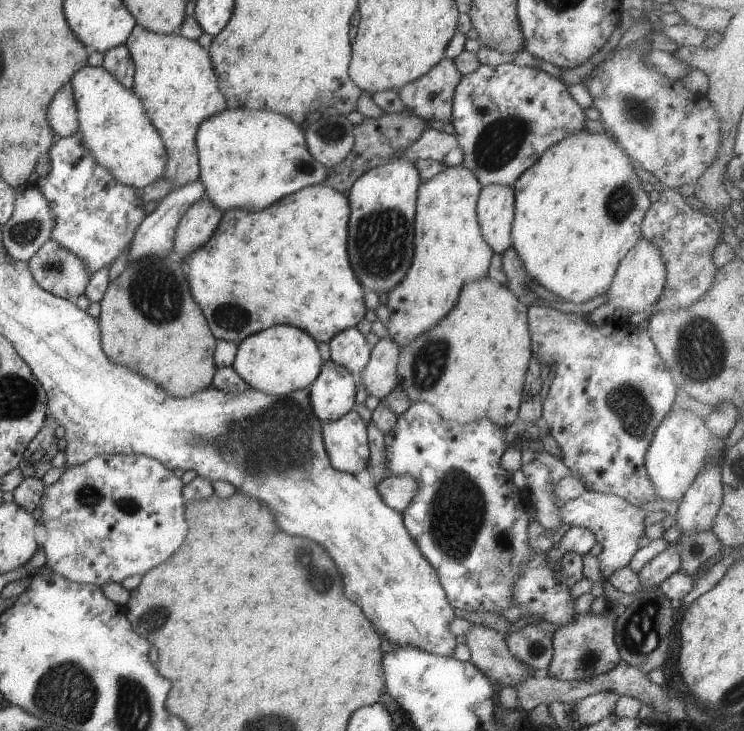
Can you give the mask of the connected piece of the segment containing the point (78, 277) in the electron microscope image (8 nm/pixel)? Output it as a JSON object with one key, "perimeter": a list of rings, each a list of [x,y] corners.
{"perimeter":[[[48,239],[26,264],[38,287],[63,299],[75,301],[91,278],[87,266],[55,240]]]}

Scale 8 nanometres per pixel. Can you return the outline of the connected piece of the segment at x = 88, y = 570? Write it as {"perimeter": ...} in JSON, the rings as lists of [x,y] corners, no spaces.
{"perimeter":[[[109,455],[97,456],[87,460],[83,464],[68,468],[53,482],[53,484],[45,485],[41,492],[41,500],[37,504],[40,510],[39,520],[36,522],[42,525],[47,533],[45,543],[43,544],[43,552],[45,553],[45,565],[51,569],[54,574],[60,575],[62,578],[77,583],[85,583],[95,587],[105,586],[105,584],[119,584],[122,580],[133,575],[143,576],[149,572],[151,568],[159,566],[159,562],[165,562],[169,558],[169,554],[175,553],[175,550],[181,545],[181,540],[187,532],[185,526],[185,518],[181,516],[183,510],[183,500],[181,495],[182,484],[180,478],[177,478],[172,471],[164,468],[157,460],[152,460],[144,455]]]}

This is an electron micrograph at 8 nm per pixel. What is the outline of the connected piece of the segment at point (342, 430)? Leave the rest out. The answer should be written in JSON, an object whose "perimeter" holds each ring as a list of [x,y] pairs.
{"perimeter":[[[349,410],[341,418],[321,426],[325,453],[331,468],[355,475],[368,466],[369,450],[366,424],[357,412]]]}

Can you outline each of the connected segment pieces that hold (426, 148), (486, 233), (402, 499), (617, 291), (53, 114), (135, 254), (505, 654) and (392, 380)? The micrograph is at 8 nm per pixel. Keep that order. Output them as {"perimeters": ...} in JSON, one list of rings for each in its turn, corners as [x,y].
{"perimeters":[[[[427,124],[425,132],[410,144],[407,151],[397,152],[397,159],[408,160],[411,163],[417,160],[431,160],[446,167],[461,165],[461,148],[457,144],[454,134],[436,132]]],[[[484,185],[476,201],[476,218],[481,236],[494,254],[511,247],[510,229],[514,216],[512,188]]],[[[407,474],[391,475],[383,478],[375,488],[380,500],[383,500],[386,506],[402,513],[411,498],[417,494],[417,480],[413,476],[407,476]]],[[[641,238],[630,250],[625,254],[625,258],[621,260],[619,266],[613,274],[611,286],[607,288],[607,302],[601,304],[589,314],[583,315],[583,320],[589,324],[598,324],[610,319],[613,315],[618,314],[621,310],[629,310],[629,312],[642,312],[659,299],[665,282],[665,262],[661,258],[661,250]]],[[[67,82],[53,96],[47,108],[47,124],[56,138],[73,135],[77,131],[76,105],[73,88]]],[[[197,179],[195,182],[185,184],[173,192],[169,192],[163,199],[158,201],[158,206],[143,218],[143,221],[137,226],[133,239],[129,245],[128,262],[137,260],[141,256],[167,256],[173,247],[174,231],[181,219],[181,216],[187,211],[187,208],[203,198],[203,186]]],[[[473,625],[465,632],[464,643],[475,666],[494,687],[515,686],[521,680],[536,675],[521,662],[513,660],[505,643],[505,634],[491,628]]],[[[387,337],[381,338],[373,346],[367,365],[356,376],[367,396],[381,399],[396,388],[395,366],[398,352],[397,346]]]]}

